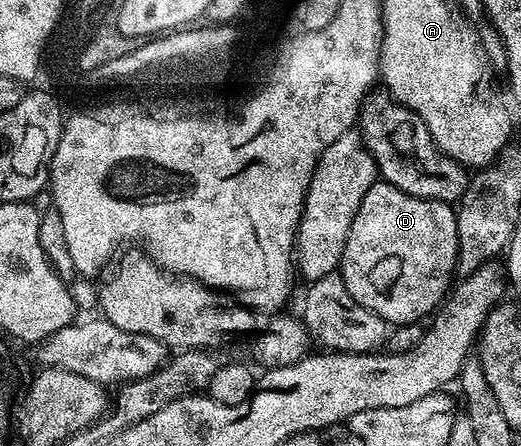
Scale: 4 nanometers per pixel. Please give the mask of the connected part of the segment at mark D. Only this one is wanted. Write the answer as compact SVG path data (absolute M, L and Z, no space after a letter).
M376 182L361 198L361 210L353 218L341 275L349 294L385 318L388 325L418 324L448 295L451 276L456 275L458 249L457 212L448 201L417 198L392 184Z

